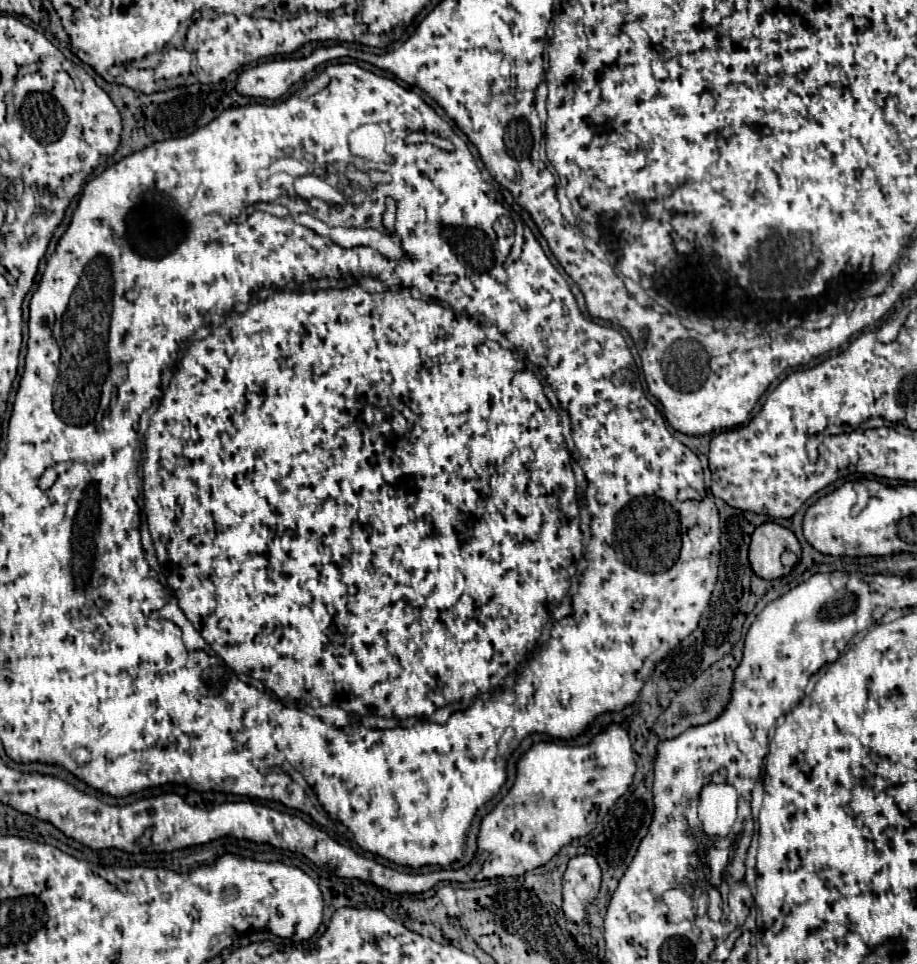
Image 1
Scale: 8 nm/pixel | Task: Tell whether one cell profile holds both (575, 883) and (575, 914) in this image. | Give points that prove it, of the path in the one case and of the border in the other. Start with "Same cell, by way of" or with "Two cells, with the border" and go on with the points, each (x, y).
Same cell, by way of (569, 893)

